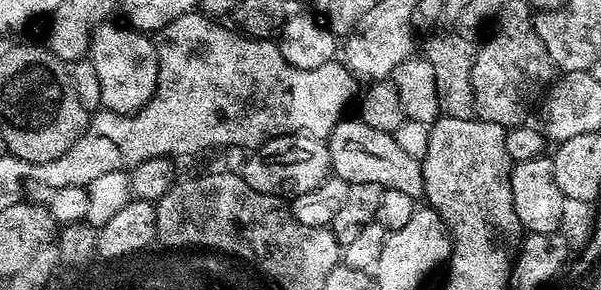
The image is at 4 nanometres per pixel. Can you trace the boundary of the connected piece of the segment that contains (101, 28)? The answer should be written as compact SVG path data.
M103 23L95 28L90 39L88 60L96 67L100 78L100 99L103 109L133 115L154 97L158 82L158 51L145 32L125 24Z

